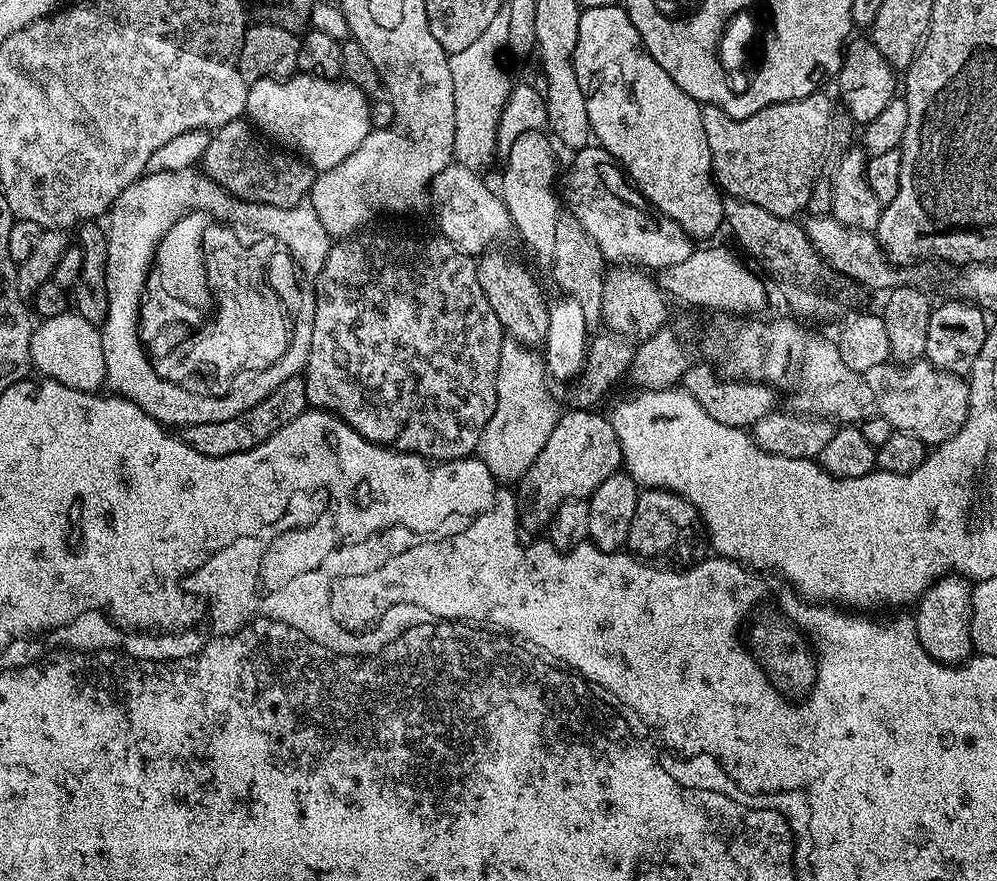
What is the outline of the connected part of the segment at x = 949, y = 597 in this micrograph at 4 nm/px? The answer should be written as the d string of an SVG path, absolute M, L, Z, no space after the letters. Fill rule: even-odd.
M949 574L933 582L914 605L918 642L922 642L926 654L939 664L963 664L973 655L972 589L973 585L965 577Z

